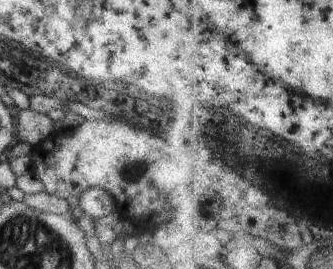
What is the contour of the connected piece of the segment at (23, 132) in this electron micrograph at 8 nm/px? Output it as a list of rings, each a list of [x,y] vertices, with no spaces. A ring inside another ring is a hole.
[[[31,107],[19,112],[16,128],[20,142],[33,148],[57,131],[49,115],[38,113]]]

